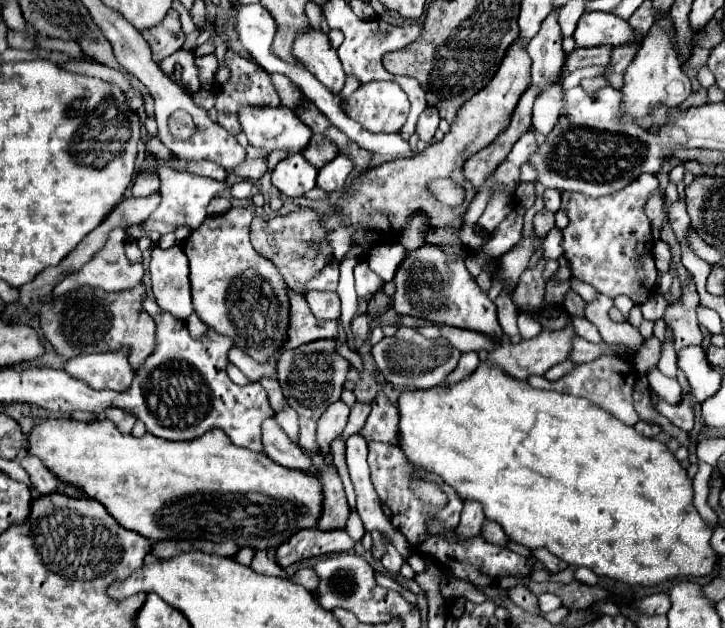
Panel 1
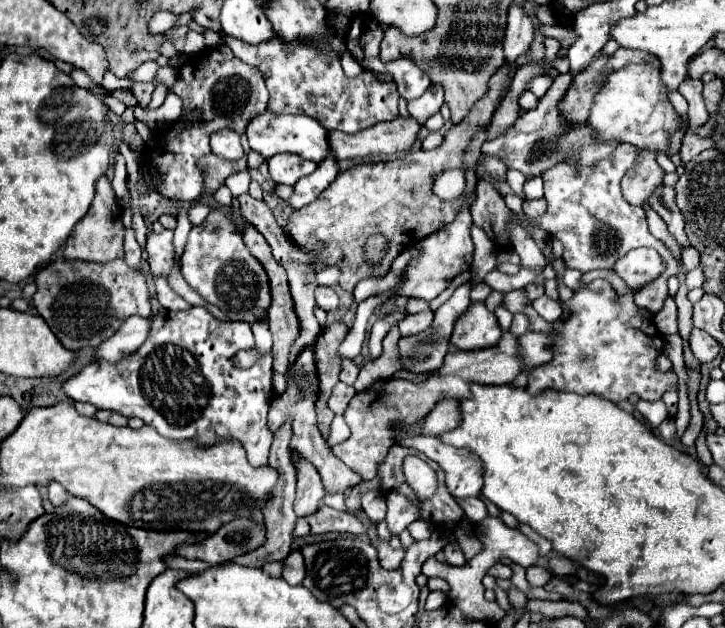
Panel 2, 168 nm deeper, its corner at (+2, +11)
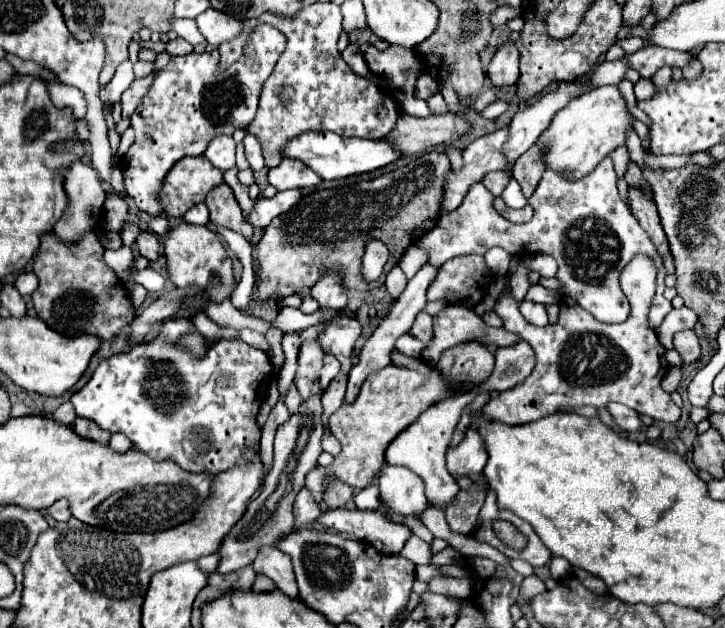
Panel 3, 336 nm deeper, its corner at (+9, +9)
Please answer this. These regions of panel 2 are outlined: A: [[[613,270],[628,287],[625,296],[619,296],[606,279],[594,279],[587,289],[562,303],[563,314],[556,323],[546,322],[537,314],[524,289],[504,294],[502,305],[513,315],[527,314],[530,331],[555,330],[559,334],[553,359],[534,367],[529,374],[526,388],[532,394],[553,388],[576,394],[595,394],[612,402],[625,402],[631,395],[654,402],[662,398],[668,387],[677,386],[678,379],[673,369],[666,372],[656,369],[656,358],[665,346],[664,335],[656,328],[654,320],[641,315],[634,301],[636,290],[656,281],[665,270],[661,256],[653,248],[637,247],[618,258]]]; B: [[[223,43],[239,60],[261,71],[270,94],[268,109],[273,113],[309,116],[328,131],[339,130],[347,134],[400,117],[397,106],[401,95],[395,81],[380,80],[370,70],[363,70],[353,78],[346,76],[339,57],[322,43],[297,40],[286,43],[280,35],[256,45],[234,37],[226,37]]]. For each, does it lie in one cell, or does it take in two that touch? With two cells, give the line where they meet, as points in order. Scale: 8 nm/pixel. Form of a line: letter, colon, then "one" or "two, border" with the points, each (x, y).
A: one
B: one

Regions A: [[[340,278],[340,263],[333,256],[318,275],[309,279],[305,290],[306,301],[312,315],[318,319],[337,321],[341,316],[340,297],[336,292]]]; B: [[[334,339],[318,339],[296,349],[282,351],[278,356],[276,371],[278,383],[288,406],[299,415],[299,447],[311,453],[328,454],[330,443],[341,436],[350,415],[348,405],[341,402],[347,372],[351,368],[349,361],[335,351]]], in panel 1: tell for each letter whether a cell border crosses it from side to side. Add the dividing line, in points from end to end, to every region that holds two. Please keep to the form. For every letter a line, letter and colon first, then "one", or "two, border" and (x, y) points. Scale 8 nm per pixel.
A: two, border (335, 292), (313, 289), (306, 296)
B: two, border (340, 400), (333, 402), (317, 420), (315, 442), (320, 452)

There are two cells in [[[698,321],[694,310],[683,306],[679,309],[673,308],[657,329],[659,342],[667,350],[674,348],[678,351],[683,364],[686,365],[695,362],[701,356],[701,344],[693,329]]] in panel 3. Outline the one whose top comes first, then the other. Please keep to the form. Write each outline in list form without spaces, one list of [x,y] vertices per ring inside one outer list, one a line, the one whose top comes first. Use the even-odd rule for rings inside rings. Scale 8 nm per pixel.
[[[683,306],[679,309],[672,309],[662,322],[662,325],[657,329],[657,336],[659,342],[665,347],[665,349],[670,350],[673,348],[673,337],[676,332],[681,332],[681,330],[693,329],[695,324],[699,321],[697,314],[694,310]]]
[[[694,329],[681,330],[673,337],[673,348],[678,351],[683,364],[695,362],[701,356],[701,347],[698,336]]]

